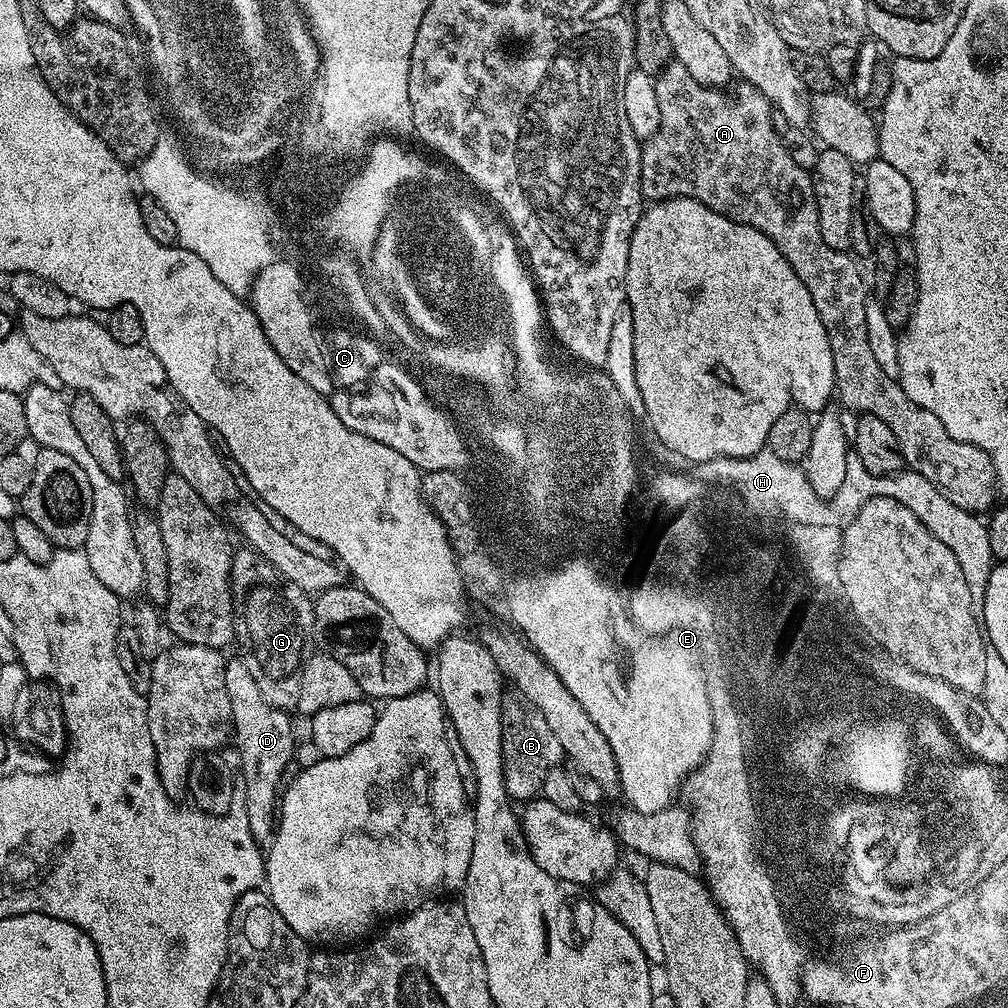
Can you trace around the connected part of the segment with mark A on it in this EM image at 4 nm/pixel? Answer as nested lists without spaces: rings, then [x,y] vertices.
[[[675,62],[669,63],[655,77],[655,82],[660,125],[651,138],[643,141],[640,150],[640,193],[645,201],[689,196],[734,222],[762,230],[762,234],[766,234],[766,238],[778,246],[786,262],[794,268],[794,274],[802,278],[802,286],[810,290],[810,298],[814,298],[814,310],[818,310],[818,318],[822,318],[822,326],[826,326],[826,338],[830,338],[830,354],[834,358],[836,375],[835,395],[838,400],[840,396],[841,402],[852,414],[874,414],[874,418],[882,418],[882,422],[890,426],[894,438],[898,438],[898,450],[902,450],[905,465],[911,471],[922,474],[922,478],[929,480],[946,499],[954,502],[954,506],[967,512],[987,513],[997,503],[998,489],[996,471],[986,450],[970,442],[958,442],[958,438],[950,438],[950,434],[946,434],[946,426],[942,426],[942,422],[938,422],[930,410],[910,402],[899,379],[885,374],[882,366],[874,362],[874,353],[870,351],[870,341],[866,334],[866,306],[870,296],[866,291],[865,277],[864,280],[860,277],[855,264],[857,261],[848,252],[839,252],[822,242],[812,177],[809,169],[798,166],[798,162],[790,158],[790,150],[786,150],[780,135],[774,130],[774,109],[770,101],[761,92],[757,92],[754,86],[743,82],[737,83],[733,96],[724,92],[728,90],[723,87],[710,88],[707,84],[699,84],[690,78],[690,70]]]

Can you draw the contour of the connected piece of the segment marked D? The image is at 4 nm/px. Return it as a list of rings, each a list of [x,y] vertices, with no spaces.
[[[242,658],[229,659],[224,665],[226,678],[226,698],[230,698],[232,711],[231,731],[234,744],[240,751],[240,768],[244,771],[244,817],[248,819],[248,833],[256,843],[264,846],[271,841],[278,827],[278,793],[281,791],[280,779],[286,762],[294,758],[297,737],[292,737],[292,720],[287,711],[270,706],[258,690],[246,662]]]

